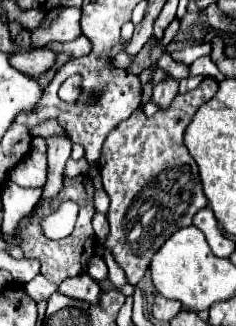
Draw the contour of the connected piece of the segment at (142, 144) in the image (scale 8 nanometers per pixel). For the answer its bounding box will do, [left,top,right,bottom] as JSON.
[98,78,218,284]

